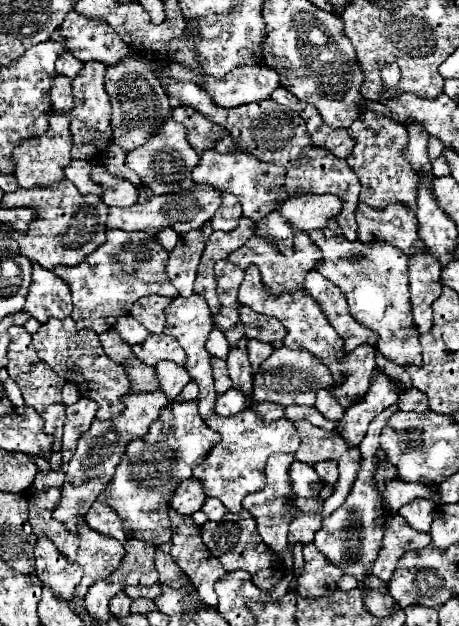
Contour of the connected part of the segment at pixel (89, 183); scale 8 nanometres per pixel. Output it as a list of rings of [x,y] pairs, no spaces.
[[[73,159],[66,168],[66,178],[78,188],[80,194],[96,194],[102,196],[104,188],[90,178],[92,174],[92,162],[90,160]]]

